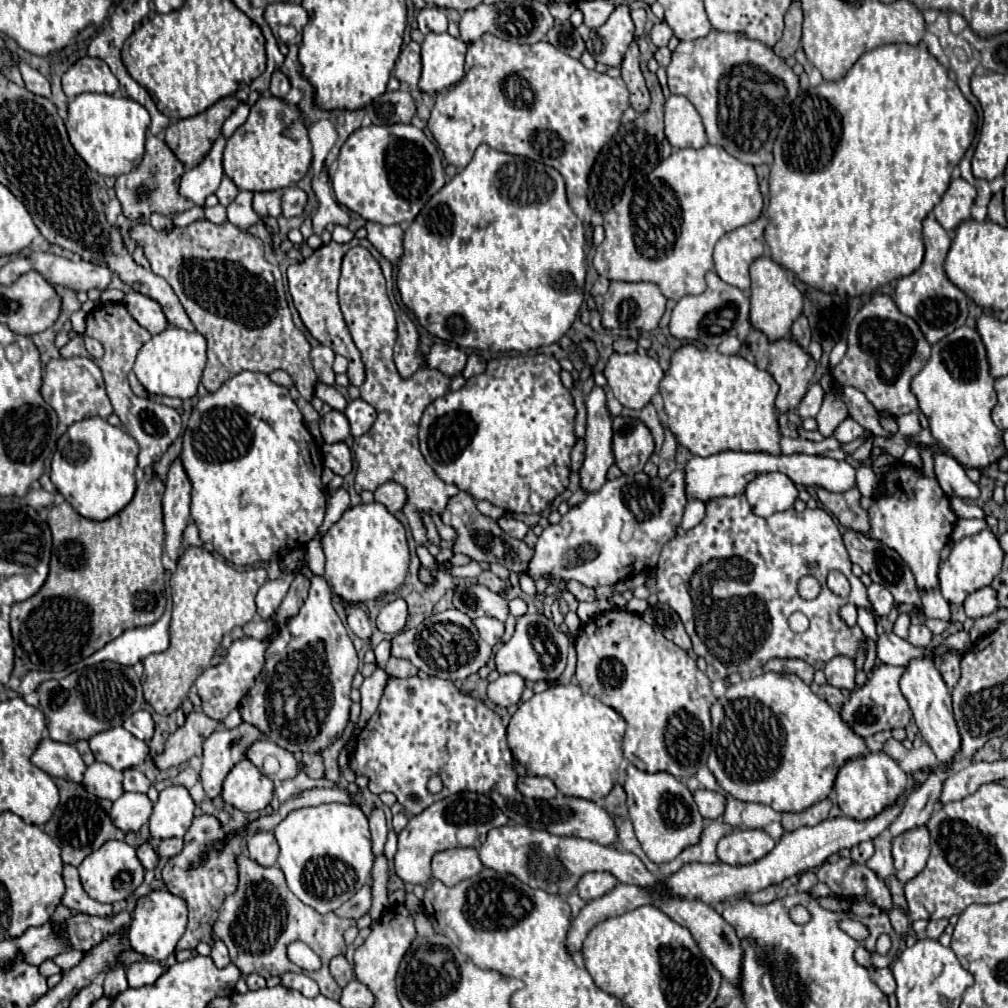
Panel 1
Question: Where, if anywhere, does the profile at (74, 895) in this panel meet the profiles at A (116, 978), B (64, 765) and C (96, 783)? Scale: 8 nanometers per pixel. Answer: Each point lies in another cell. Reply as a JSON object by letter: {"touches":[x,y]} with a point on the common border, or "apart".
{"A":"apart","B":"apart","C":"apart"}

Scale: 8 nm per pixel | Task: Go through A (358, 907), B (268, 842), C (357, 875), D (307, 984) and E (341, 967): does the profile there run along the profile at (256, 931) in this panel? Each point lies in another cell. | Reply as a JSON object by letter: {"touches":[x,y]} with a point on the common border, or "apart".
{"A":{"touches":[345,917]},"B":{"touches":[258,862]},"C":{"touches":[297,896]},"D":{"touches":[315,982]},"E":{"touches":[331,973]}}

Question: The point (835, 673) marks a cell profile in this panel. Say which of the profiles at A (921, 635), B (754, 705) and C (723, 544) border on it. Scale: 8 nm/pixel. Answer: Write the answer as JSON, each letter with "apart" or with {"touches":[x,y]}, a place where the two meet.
{"A":"apart","B":"apart","C":{"touches":[836,656]}}

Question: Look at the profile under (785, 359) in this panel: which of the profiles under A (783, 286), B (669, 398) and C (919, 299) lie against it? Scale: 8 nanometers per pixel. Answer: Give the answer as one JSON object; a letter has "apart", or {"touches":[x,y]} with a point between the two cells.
{"A":{"touches":[767,335]},"B":{"touches":[767,372]},"C":"apart"}

